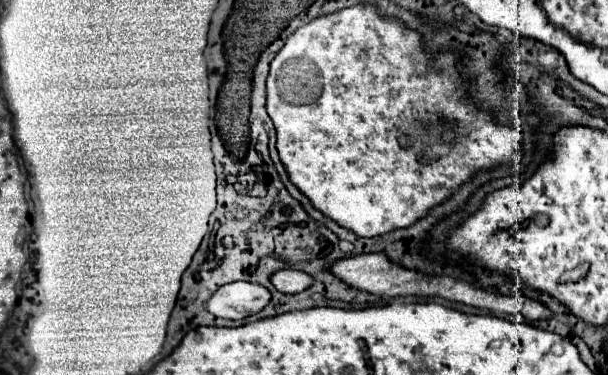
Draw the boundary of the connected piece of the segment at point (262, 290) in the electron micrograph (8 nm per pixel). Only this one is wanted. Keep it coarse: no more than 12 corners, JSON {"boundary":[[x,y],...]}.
{"boundary":[[234,281],[206,303],[216,317],[244,319],[262,311],[270,291]]}

